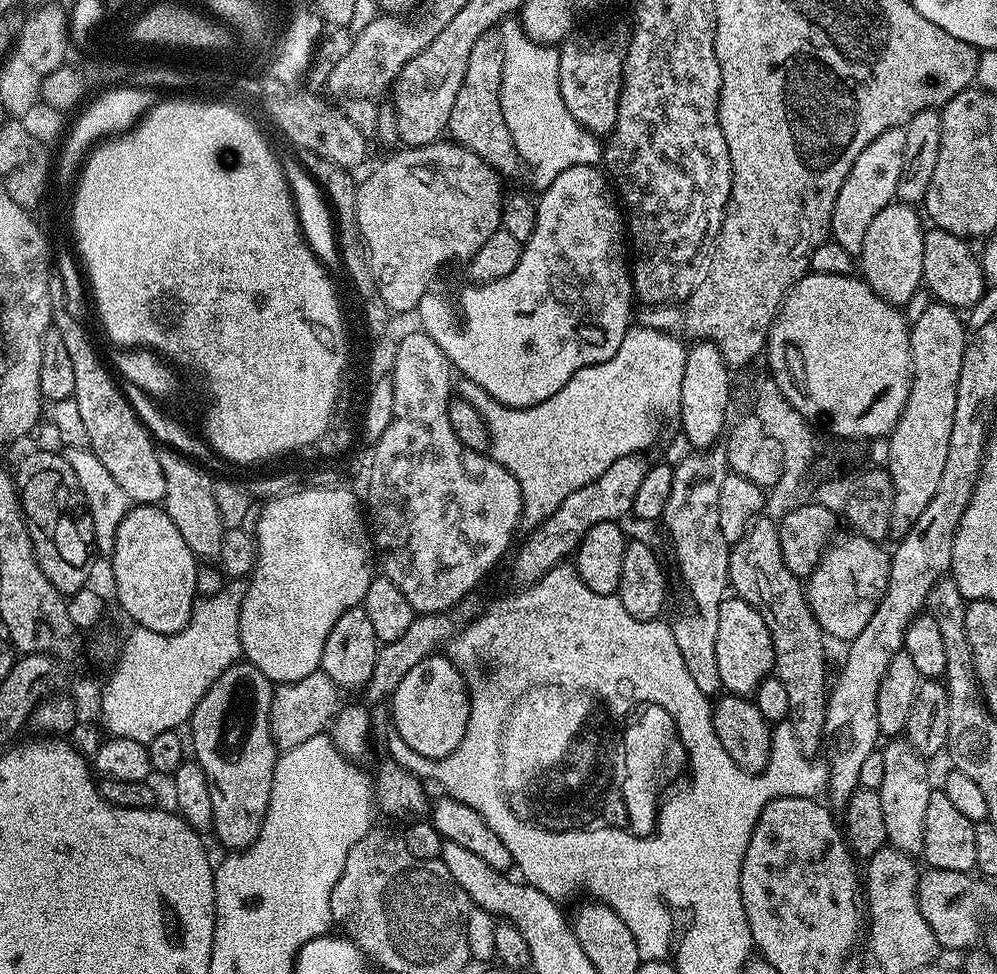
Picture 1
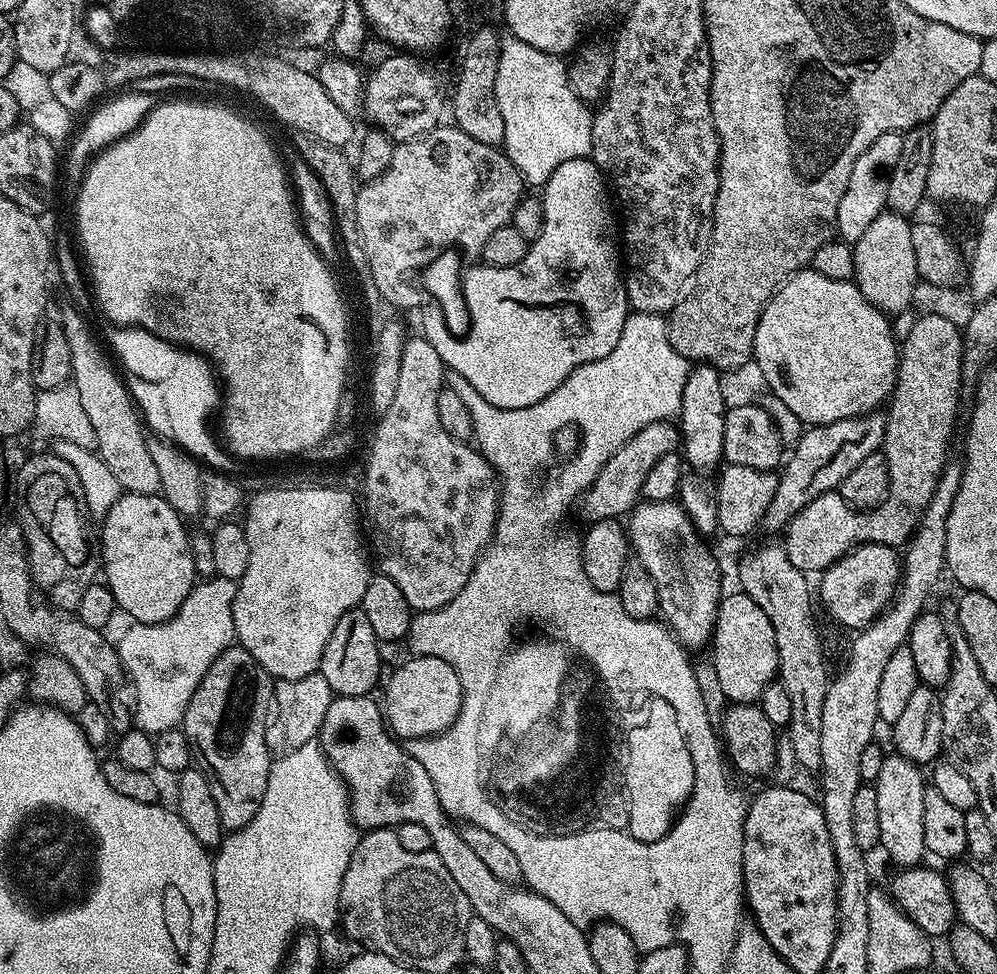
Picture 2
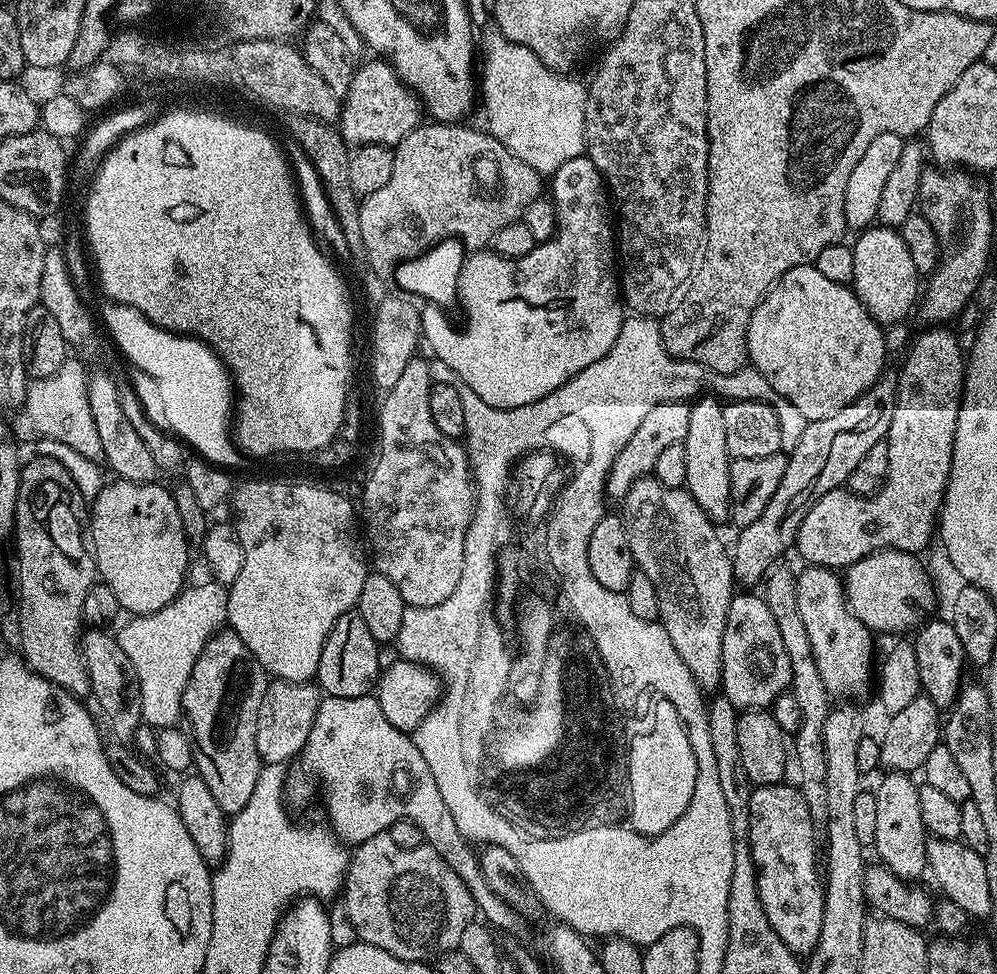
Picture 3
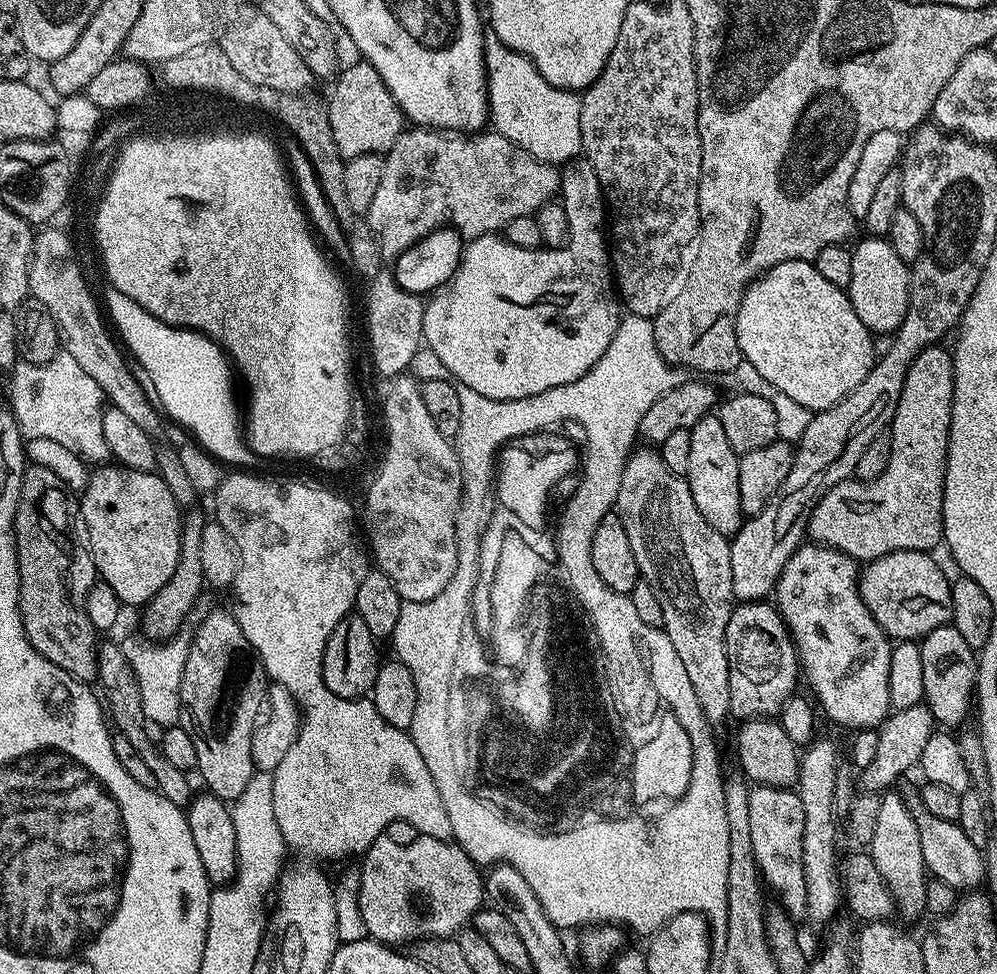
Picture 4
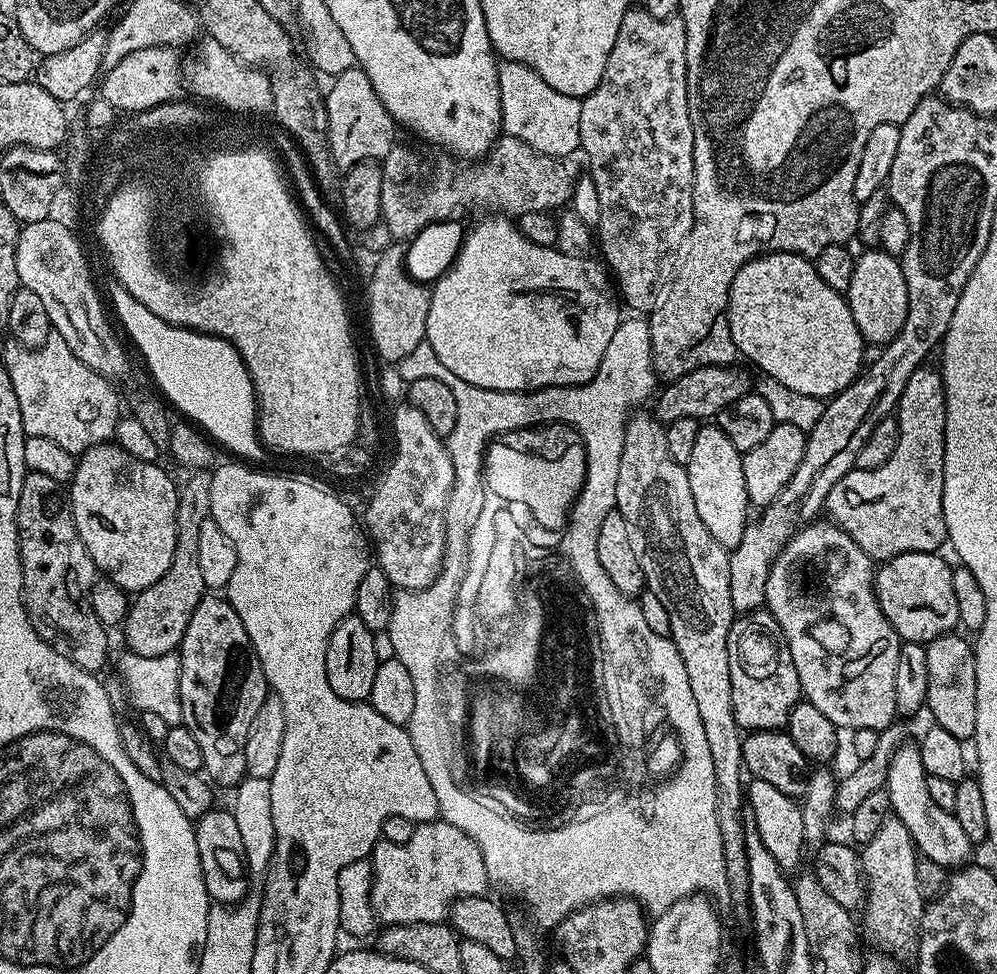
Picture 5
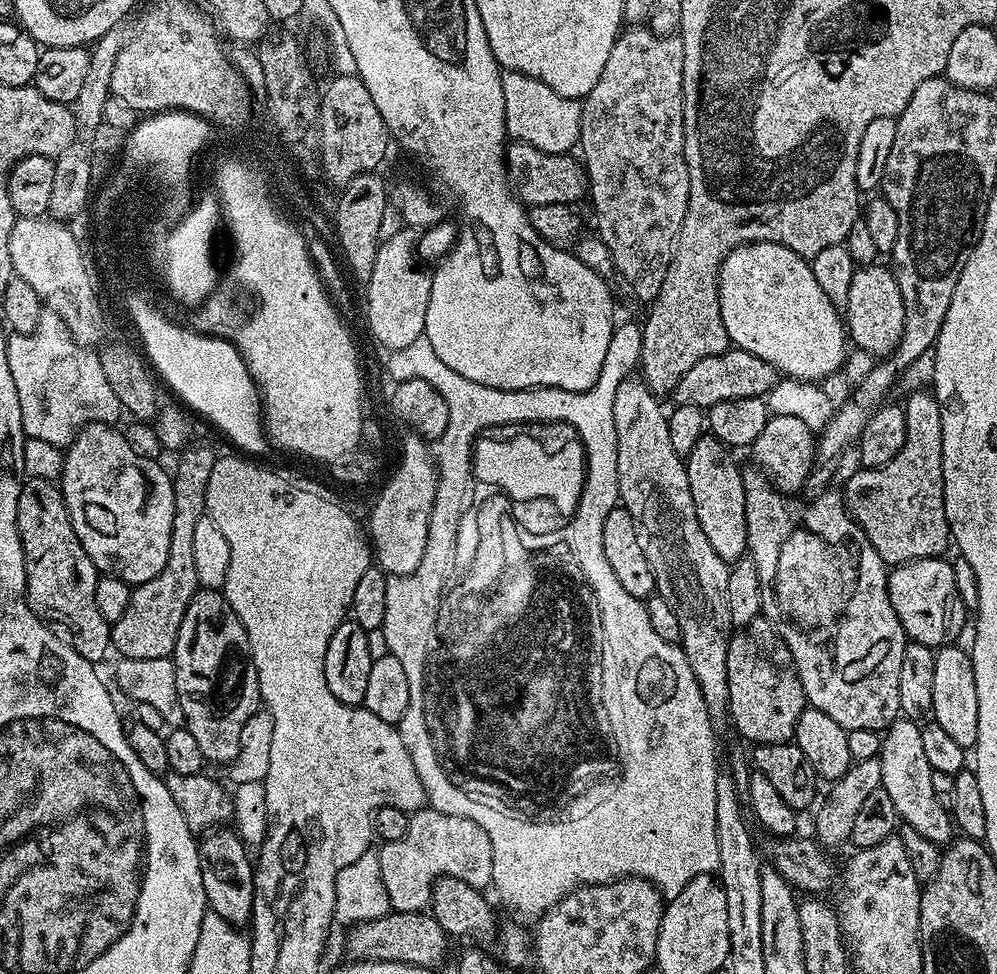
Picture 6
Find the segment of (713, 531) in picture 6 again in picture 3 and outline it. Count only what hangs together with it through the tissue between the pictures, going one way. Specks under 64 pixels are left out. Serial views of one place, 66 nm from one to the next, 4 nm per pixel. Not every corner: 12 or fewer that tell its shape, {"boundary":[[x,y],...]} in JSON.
{"boundary":[[724,404],[690,407],[686,490],[713,522],[727,521],[730,466]]}

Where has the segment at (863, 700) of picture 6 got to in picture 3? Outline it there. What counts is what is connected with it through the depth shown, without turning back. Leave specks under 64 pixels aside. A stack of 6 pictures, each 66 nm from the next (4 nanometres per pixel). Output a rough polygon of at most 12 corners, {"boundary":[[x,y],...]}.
{"boundary":[[808,566],[798,614],[829,697],[874,676],[874,634],[848,609],[843,579]]}

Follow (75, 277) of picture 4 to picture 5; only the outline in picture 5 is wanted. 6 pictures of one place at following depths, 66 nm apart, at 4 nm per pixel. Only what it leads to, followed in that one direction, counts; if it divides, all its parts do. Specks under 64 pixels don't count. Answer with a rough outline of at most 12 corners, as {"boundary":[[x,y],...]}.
{"boundary":[[19,229],[16,273],[55,335],[119,382],[128,356],[76,232]]}

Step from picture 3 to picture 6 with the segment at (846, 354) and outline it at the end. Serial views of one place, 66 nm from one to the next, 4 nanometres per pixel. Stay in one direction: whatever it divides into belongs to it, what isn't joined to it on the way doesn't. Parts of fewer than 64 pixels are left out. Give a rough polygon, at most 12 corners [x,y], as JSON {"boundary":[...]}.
{"boundary":[[769,240],[720,264],[729,341],[794,380],[843,369],[841,309]]}

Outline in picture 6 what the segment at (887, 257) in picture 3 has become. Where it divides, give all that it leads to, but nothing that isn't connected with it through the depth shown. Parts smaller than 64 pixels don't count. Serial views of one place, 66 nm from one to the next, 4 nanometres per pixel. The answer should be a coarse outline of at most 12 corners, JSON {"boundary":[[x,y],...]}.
{"boundary":[[857,267],[846,331],[875,358],[902,338],[902,290],[891,267]]}

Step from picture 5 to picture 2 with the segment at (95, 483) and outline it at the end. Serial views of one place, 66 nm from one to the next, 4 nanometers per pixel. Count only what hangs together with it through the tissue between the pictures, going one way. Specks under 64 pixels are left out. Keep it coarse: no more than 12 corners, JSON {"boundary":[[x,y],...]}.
{"boundary":[[124,492],[100,528],[102,580],[137,624],[198,580],[185,521]]}

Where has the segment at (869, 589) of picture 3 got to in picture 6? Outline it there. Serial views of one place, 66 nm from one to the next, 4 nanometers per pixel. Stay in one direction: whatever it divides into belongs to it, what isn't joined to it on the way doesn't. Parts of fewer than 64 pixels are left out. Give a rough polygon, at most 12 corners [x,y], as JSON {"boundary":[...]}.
{"boundary":[[947,559],[895,565],[888,593],[904,635],[933,650],[969,623]]}

